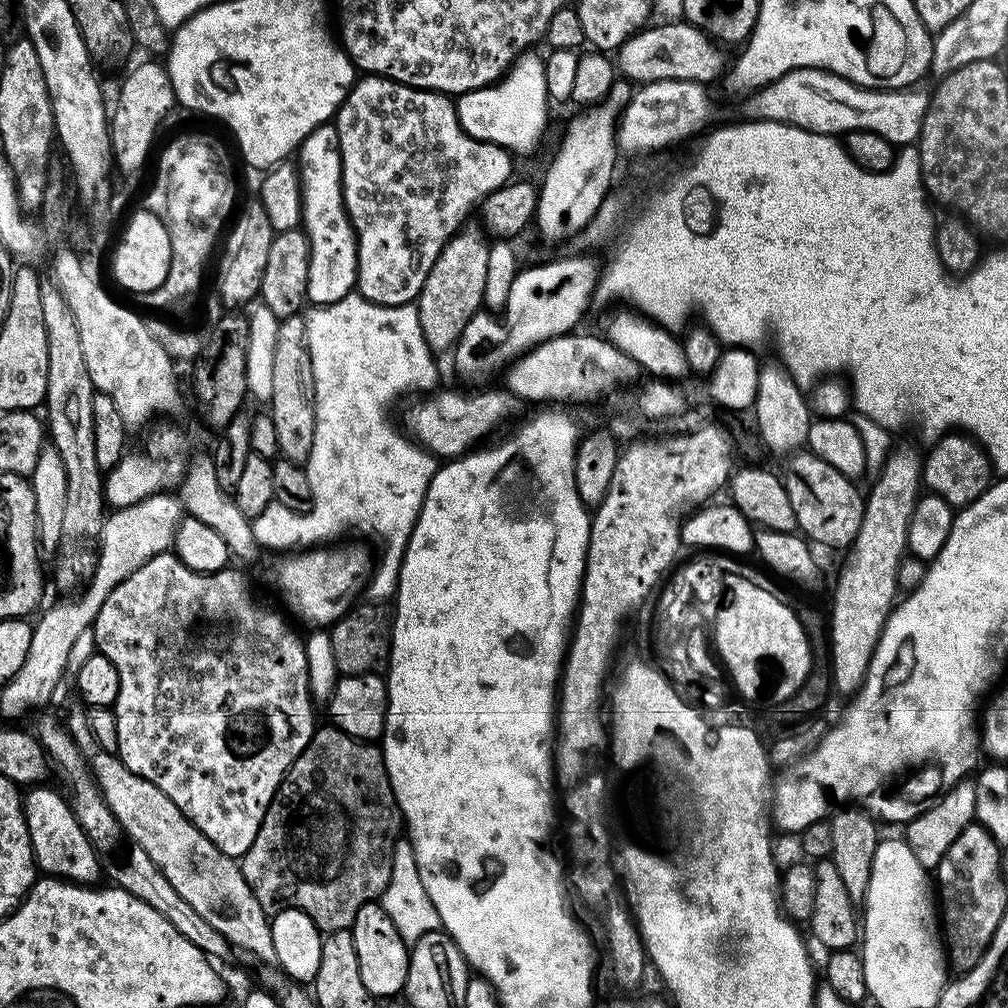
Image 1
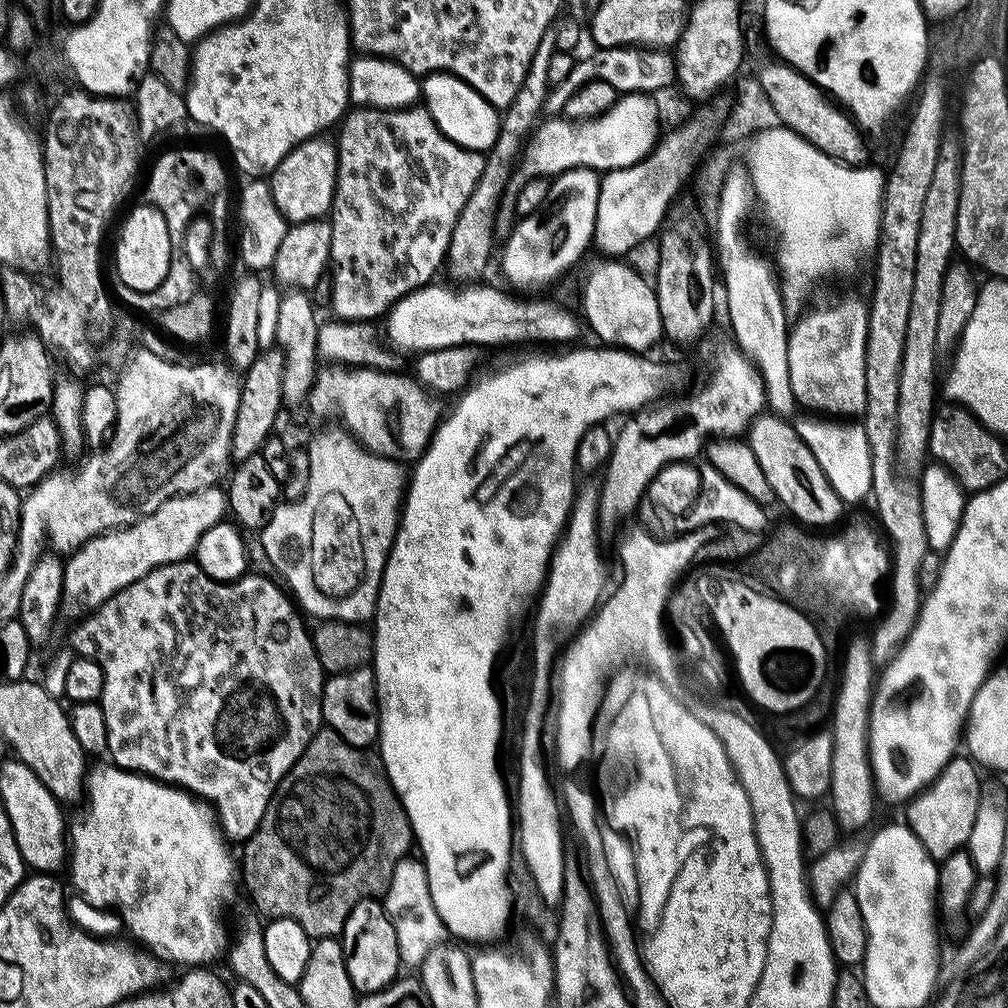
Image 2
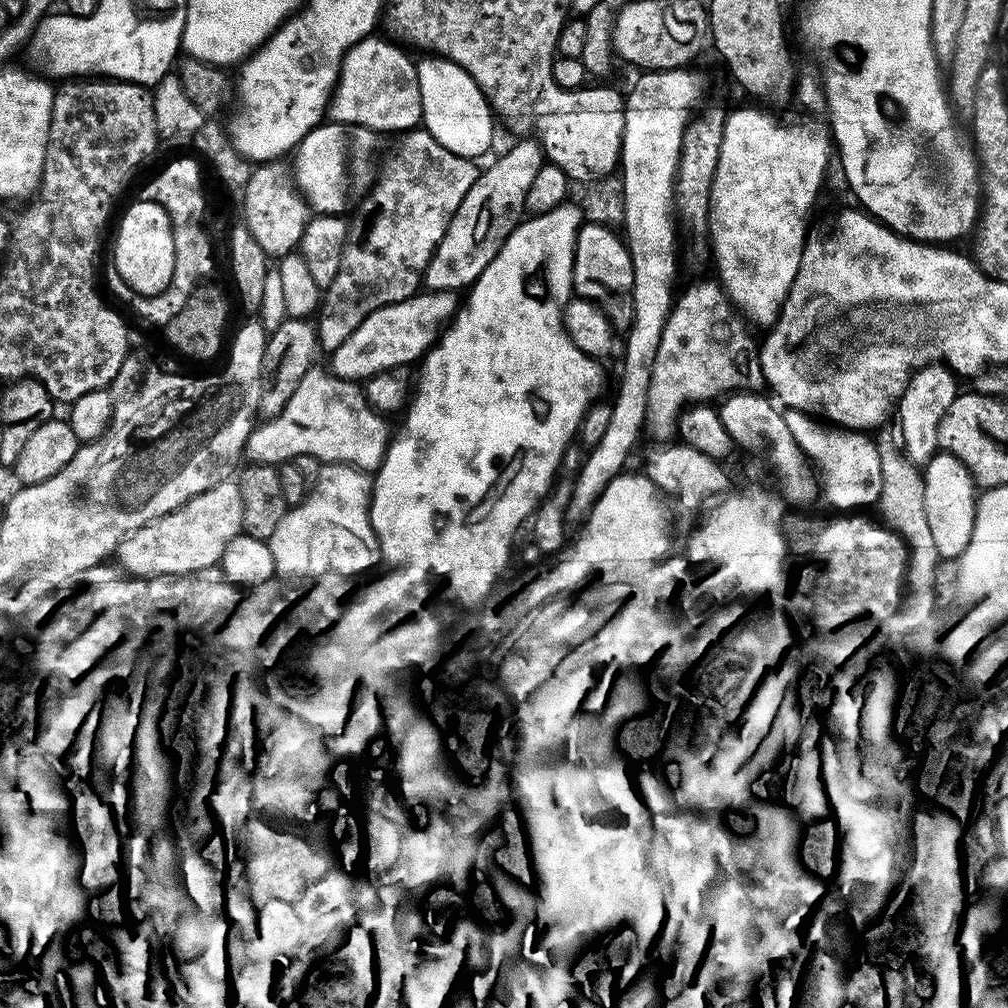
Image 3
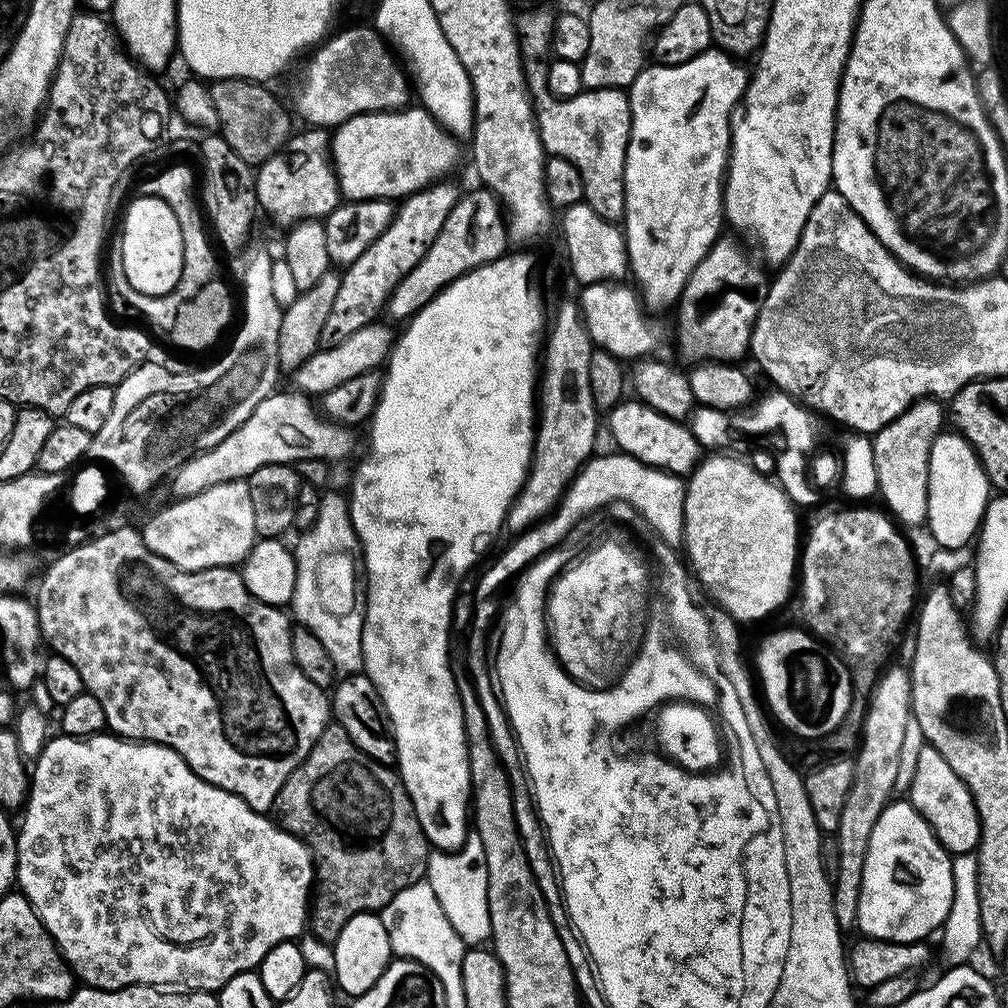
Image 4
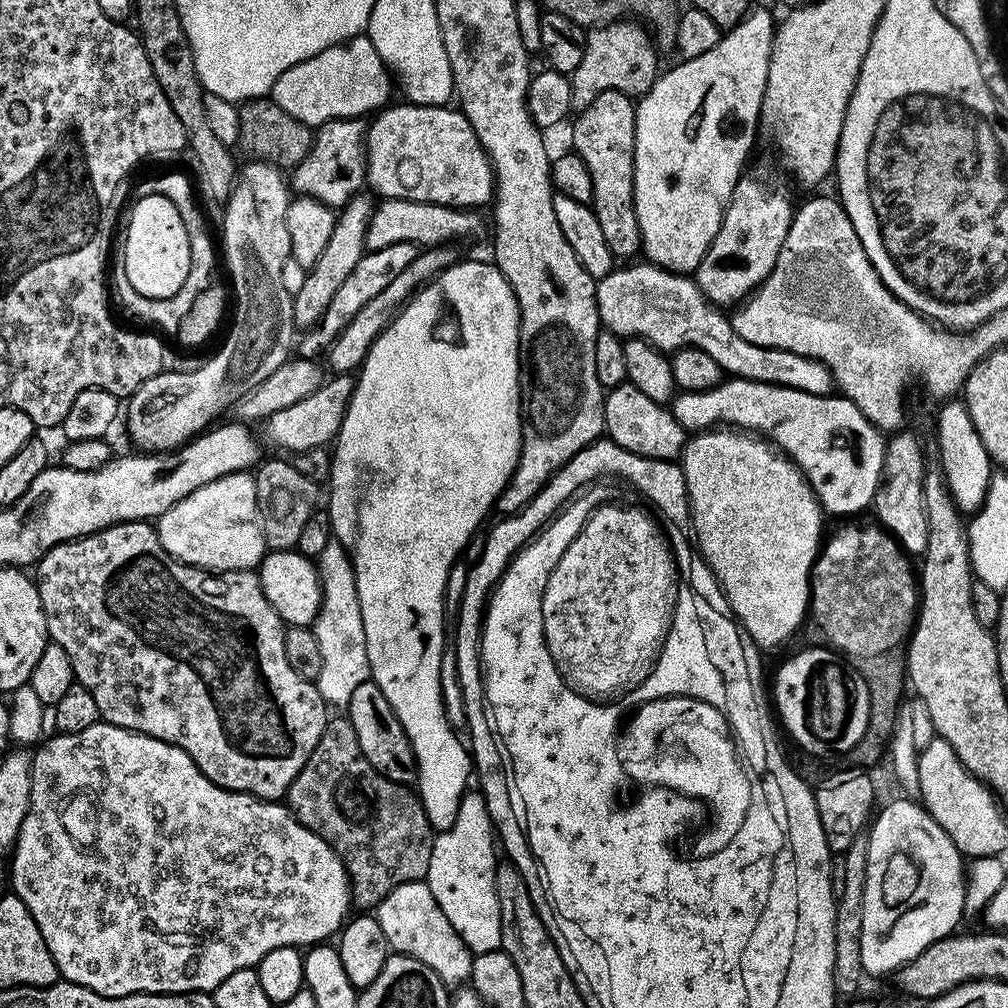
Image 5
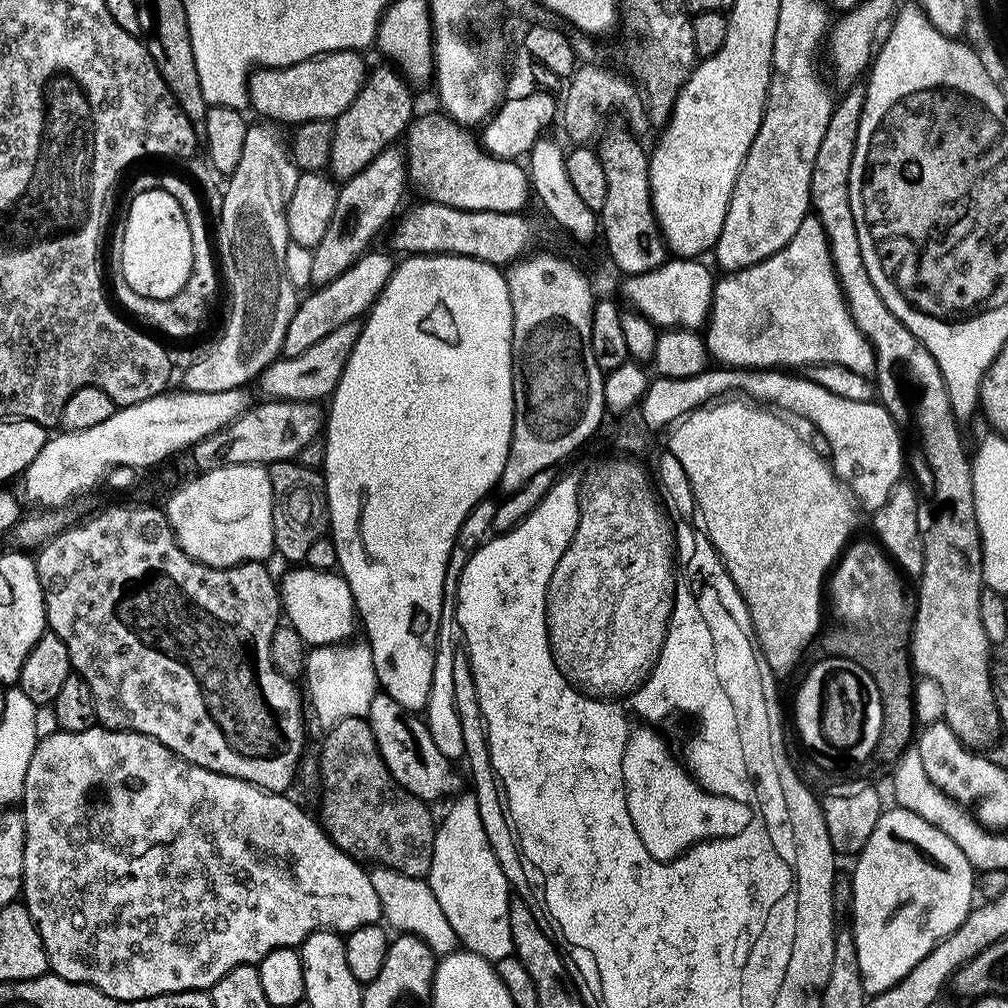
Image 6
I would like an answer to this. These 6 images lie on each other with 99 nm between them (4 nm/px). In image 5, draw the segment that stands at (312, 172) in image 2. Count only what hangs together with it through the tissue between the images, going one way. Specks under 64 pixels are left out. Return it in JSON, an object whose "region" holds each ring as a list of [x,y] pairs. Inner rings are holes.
{"region":[[[403,102],[404,104],[393,103],[385,107],[383,111],[375,117],[373,124],[369,123],[366,128],[366,184],[370,189],[377,192],[377,197],[390,200],[413,200],[419,204],[446,204],[449,208],[459,208],[461,210],[472,210],[477,206],[475,204],[484,204],[493,199],[494,196],[494,177],[492,174],[492,164],[488,160],[484,148],[478,142],[478,134],[470,126],[470,122],[464,116],[464,113],[452,106],[441,106],[439,104],[414,104]]]}

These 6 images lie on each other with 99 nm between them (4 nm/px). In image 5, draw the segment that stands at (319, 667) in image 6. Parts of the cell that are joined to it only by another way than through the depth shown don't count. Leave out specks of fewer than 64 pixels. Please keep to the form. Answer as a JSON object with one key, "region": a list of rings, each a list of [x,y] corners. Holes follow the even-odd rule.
{"region":[[[331,542],[320,552],[320,612],[314,631],[318,650],[322,650],[322,670],[314,682],[329,706],[347,706],[350,694],[370,678],[366,654],[366,630],[362,626],[362,606],[358,602],[358,586],[352,569],[352,559],[338,542]]]}

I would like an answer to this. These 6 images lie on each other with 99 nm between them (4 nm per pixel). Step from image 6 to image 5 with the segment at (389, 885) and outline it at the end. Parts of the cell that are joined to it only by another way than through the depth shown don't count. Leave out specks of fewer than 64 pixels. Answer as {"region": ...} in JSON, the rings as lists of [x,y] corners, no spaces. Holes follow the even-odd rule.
{"region":[[[415,880],[394,889],[387,898],[374,909],[376,921],[386,934],[386,942],[393,953],[418,958],[430,970],[434,970],[445,985],[460,984],[472,975],[473,952],[462,942],[462,938],[450,926],[442,906],[434,902],[434,896],[424,880]]]}

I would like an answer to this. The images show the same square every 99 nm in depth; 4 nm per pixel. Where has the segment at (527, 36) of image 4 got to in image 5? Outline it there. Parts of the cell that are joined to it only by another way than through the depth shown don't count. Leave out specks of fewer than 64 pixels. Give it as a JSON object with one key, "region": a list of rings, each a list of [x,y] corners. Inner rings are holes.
{"region":[[[603,92],[594,98],[590,107],[583,109],[576,121],[573,119],[572,140],[574,151],[586,162],[590,178],[594,178],[594,194],[590,205],[598,218],[598,226],[606,237],[606,246],[610,246],[613,257],[632,256],[641,251],[638,218],[634,210],[634,130],[636,129],[636,104],[633,97],[621,92]]]}

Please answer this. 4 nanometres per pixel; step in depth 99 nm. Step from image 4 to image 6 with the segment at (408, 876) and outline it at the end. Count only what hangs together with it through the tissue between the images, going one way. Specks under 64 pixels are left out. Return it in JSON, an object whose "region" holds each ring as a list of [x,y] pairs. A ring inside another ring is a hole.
{"region":[[[342,716],[329,728],[320,748],[318,815],[328,839],[354,860],[392,868],[407,876],[427,877],[438,827],[428,809],[431,807],[407,792],[386,770],[365,717]]]}

